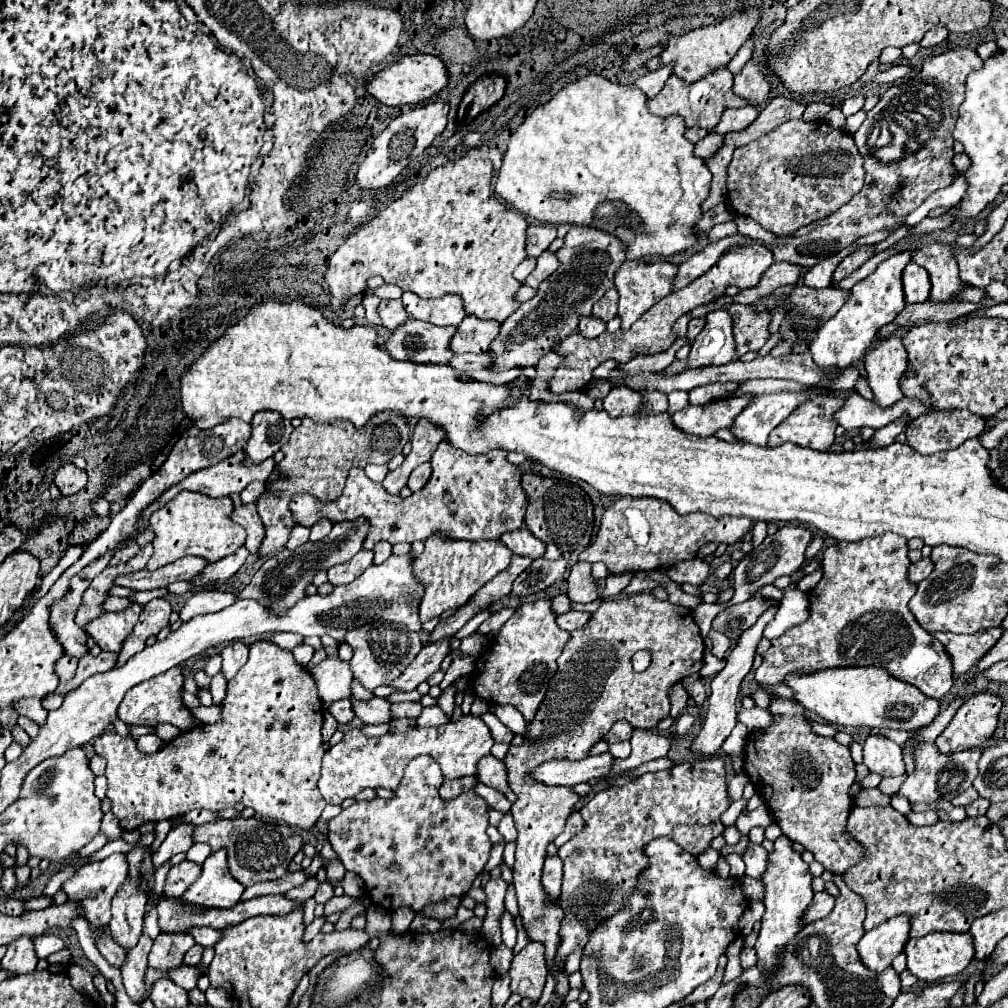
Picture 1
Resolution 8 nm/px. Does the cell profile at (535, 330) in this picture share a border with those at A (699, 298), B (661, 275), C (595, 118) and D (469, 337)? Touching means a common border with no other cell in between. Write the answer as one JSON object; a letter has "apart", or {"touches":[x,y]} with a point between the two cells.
{"A":{"touches":[565,337]},"B":{"touches":[615,274]},"C":{"touches":[607,233]},"D":{"touches":[494,337]}}

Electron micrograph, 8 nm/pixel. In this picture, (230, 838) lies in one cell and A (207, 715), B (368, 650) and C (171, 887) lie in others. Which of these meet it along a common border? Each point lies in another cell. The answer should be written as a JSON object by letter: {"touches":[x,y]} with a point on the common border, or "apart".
{"A":"apart","B":"apart","C":"apart"}

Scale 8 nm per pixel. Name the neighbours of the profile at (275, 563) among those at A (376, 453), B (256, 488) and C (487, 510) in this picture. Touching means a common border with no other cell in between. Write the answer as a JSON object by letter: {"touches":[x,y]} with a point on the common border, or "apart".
{"A":{"touches":[276,551]},"B":"apart","C":{"touches":[356,518]}}

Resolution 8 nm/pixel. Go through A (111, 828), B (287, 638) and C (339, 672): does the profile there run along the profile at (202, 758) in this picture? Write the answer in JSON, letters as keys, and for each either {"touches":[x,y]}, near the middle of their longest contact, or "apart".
{"A":{"touches":[118,820]},"B":{"touches":[278,645]},"C":{"touches":[316,688]}}

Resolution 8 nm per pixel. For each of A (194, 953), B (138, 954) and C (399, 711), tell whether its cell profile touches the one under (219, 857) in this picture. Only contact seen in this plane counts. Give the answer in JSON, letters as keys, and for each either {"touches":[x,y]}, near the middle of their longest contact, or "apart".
{"A":"apart","B":"apart","C":"apart"}

